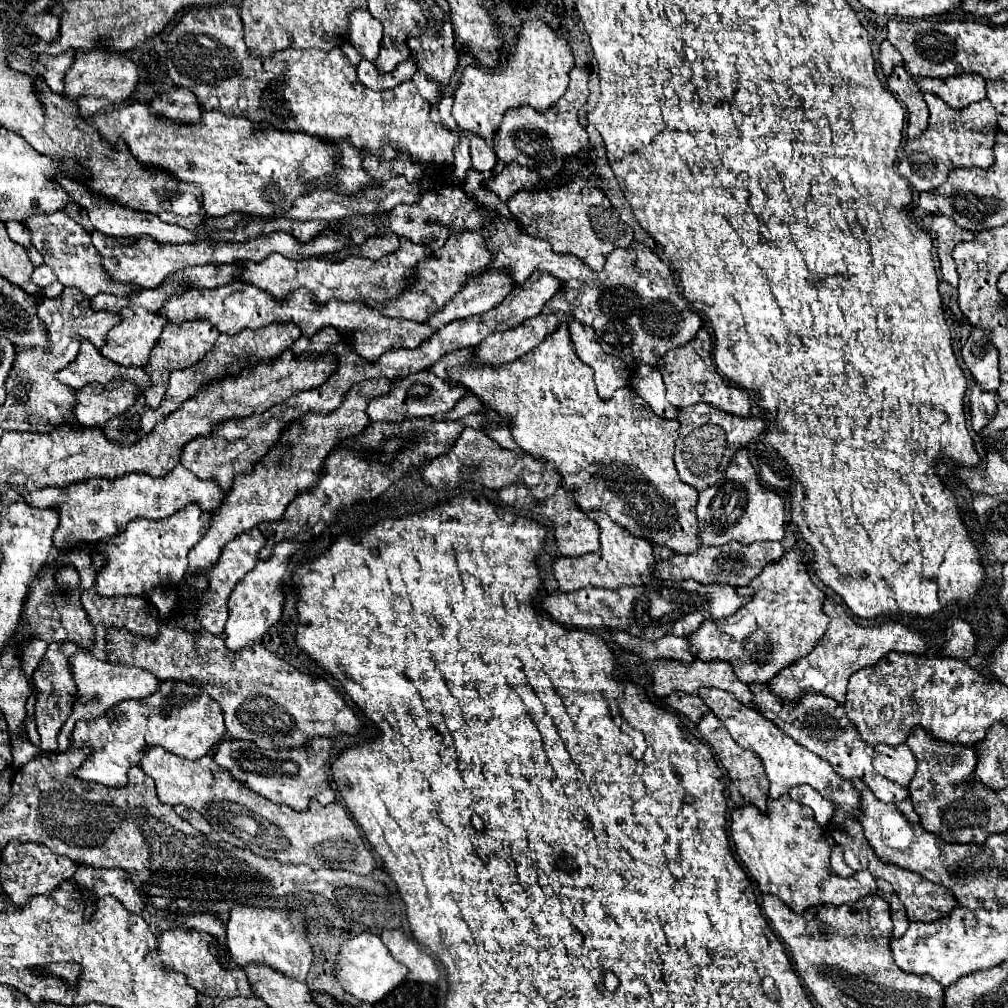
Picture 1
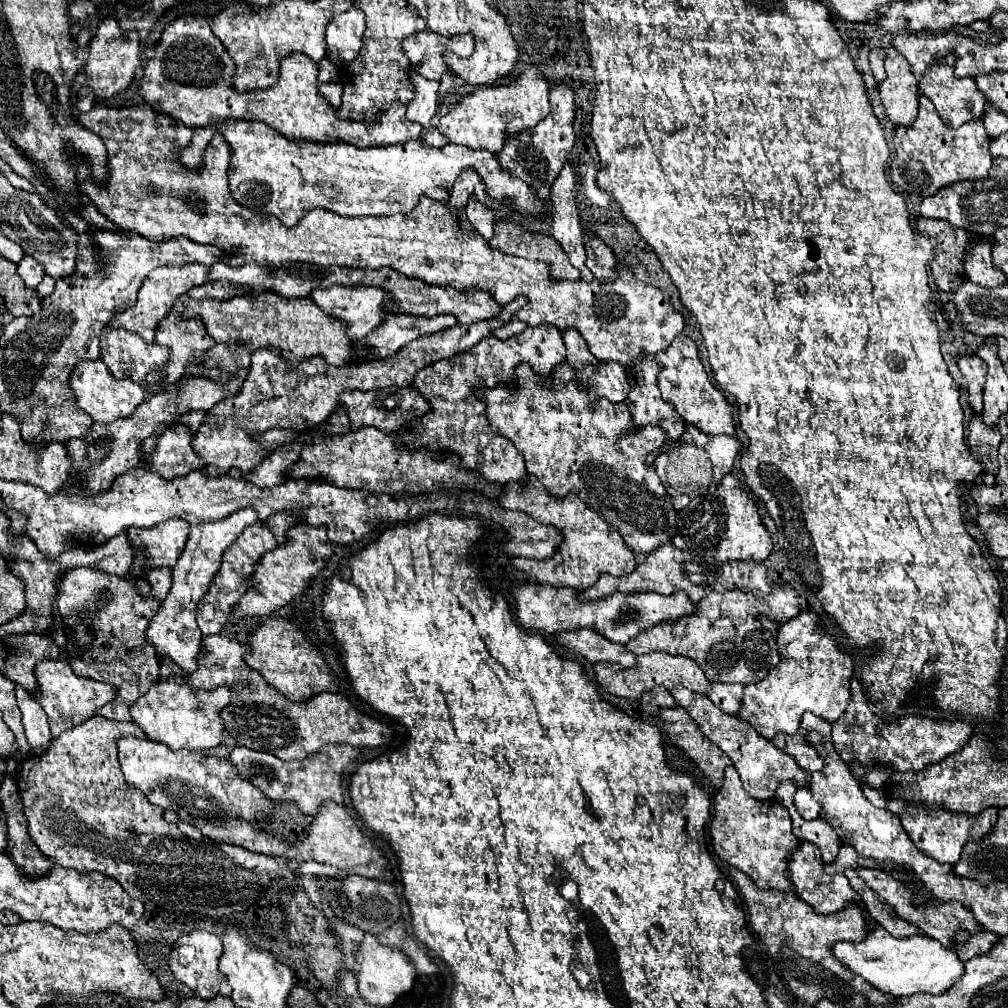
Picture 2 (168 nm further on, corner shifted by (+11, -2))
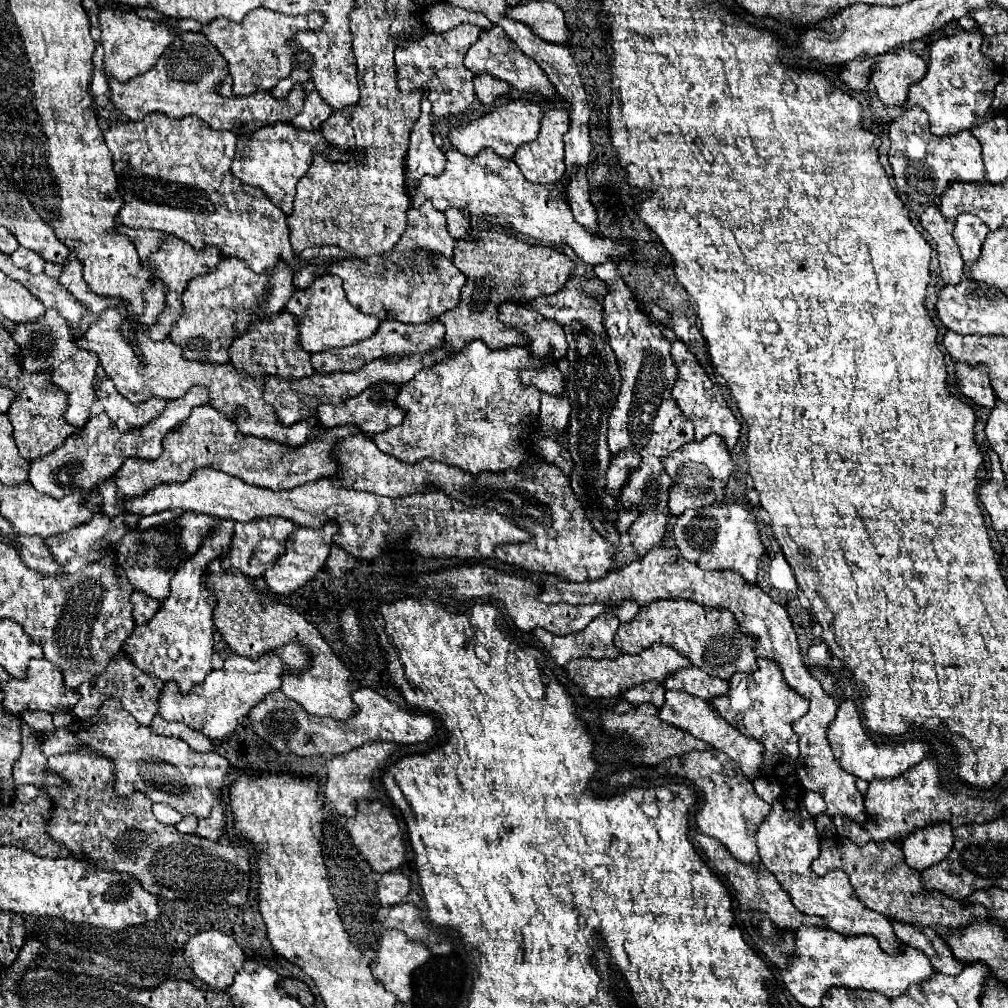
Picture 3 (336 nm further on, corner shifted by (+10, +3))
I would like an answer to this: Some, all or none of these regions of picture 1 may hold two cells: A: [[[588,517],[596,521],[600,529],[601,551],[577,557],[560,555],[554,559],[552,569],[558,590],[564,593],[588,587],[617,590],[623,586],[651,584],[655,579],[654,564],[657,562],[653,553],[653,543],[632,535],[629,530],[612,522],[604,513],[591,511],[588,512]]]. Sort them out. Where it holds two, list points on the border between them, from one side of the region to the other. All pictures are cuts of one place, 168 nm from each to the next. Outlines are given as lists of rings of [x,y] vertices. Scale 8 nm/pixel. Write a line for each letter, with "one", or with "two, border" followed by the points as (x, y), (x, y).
A: one

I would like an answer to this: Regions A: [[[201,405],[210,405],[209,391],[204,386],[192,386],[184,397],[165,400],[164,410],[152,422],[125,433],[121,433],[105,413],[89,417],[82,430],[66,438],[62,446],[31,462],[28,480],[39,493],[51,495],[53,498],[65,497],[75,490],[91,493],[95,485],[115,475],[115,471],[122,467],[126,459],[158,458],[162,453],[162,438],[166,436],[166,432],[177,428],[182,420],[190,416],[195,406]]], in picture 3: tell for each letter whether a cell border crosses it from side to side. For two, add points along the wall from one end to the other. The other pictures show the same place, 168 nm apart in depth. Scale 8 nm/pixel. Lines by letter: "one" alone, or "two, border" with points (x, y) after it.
A: one

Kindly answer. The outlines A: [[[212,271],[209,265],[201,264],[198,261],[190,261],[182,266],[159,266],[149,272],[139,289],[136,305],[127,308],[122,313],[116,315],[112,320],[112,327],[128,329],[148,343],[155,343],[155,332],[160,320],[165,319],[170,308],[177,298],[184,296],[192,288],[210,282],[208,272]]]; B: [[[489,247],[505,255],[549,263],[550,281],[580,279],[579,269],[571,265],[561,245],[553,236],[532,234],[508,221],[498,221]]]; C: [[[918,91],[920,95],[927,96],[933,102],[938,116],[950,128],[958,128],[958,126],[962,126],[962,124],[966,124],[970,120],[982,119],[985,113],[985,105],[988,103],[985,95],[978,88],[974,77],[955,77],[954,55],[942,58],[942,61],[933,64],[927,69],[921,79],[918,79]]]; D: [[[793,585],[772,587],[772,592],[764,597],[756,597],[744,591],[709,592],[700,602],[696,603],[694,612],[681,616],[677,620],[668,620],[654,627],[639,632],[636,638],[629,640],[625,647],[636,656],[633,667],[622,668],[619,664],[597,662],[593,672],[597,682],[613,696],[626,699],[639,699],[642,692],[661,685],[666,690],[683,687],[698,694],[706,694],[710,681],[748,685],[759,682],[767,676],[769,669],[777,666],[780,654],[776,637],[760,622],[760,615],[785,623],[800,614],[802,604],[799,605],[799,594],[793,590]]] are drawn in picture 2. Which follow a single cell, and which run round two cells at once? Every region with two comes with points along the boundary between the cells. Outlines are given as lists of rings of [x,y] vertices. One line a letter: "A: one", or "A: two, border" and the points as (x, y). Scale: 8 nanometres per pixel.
A: one
B: one
C: one
D: two, border (636, 657), (654, 650), (684, 655), (689, 657), (700, 668), (709, 681)

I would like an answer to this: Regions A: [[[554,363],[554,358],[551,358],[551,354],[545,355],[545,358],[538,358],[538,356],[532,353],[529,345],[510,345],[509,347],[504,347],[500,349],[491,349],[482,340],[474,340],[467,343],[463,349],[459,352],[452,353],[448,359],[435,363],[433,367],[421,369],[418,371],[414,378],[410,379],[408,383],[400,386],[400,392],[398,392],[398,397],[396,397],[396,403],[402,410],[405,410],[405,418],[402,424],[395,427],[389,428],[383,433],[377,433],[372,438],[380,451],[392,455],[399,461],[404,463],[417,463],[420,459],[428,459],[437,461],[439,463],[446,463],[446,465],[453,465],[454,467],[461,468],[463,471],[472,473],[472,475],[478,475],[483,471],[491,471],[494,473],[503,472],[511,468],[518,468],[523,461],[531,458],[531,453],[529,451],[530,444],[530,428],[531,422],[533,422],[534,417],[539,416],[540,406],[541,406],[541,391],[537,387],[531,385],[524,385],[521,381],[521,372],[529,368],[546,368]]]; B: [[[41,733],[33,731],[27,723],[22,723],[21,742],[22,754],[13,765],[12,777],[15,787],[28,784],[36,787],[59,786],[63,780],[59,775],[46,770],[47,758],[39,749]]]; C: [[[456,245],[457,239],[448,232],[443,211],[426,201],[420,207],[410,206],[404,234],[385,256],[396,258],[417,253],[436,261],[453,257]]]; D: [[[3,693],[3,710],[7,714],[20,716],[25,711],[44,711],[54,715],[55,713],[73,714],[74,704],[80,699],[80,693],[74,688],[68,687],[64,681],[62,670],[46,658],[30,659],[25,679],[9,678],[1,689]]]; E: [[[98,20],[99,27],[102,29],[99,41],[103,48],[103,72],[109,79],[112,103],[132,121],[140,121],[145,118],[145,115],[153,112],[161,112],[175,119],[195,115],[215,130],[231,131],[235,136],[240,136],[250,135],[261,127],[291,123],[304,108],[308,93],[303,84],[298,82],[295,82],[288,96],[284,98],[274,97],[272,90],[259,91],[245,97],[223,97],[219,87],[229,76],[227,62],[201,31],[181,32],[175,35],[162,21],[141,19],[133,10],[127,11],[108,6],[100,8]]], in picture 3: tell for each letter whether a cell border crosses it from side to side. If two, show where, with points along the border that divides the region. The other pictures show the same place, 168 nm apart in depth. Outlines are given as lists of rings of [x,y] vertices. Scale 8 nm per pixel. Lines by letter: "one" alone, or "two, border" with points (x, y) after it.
A: one
B: one
C: one
D: one
E: two, border (176, 35), (150, 68), (125, 81), (113, 78), (109, 80)

